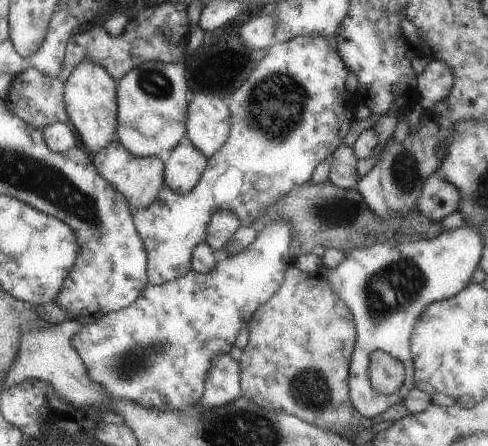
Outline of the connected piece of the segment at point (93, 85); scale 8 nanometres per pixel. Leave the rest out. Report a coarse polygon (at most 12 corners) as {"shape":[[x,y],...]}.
{"shape":[[84,60],[64,80],[64,105],[83,145],[117,140],[116,81]]}

